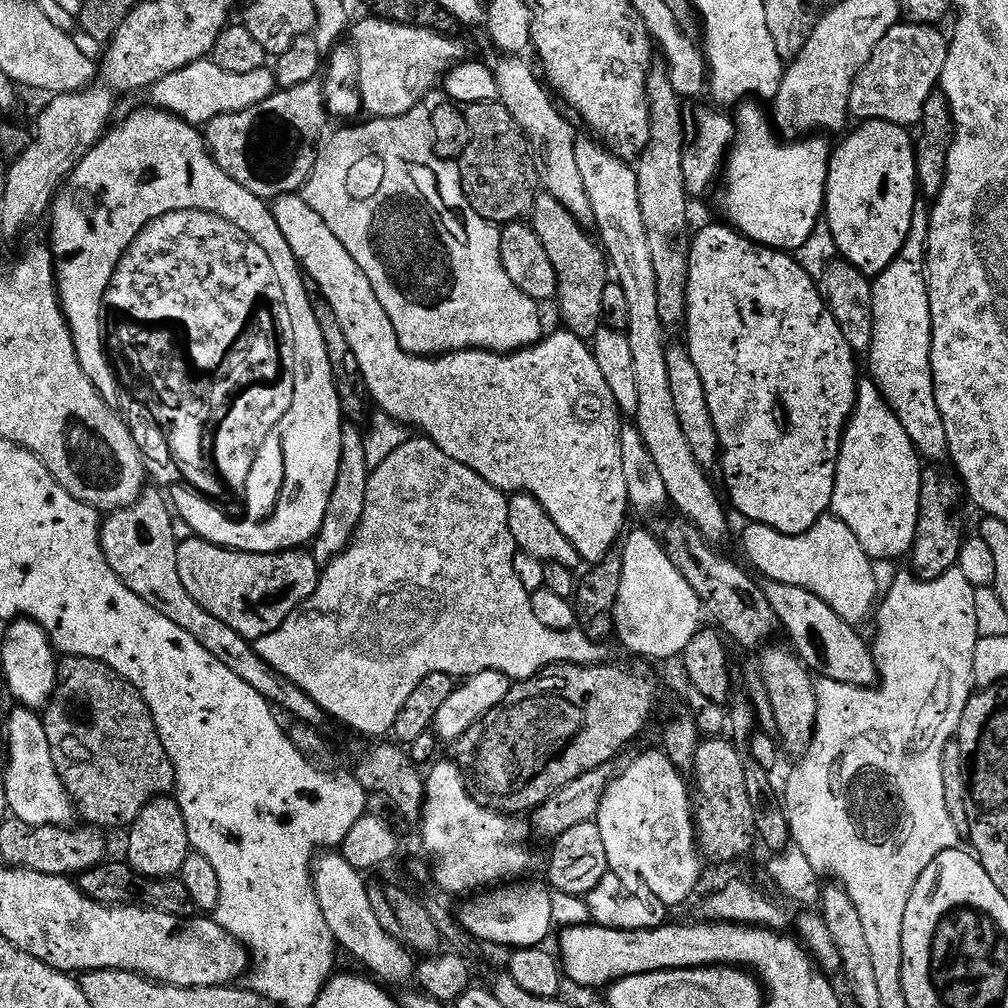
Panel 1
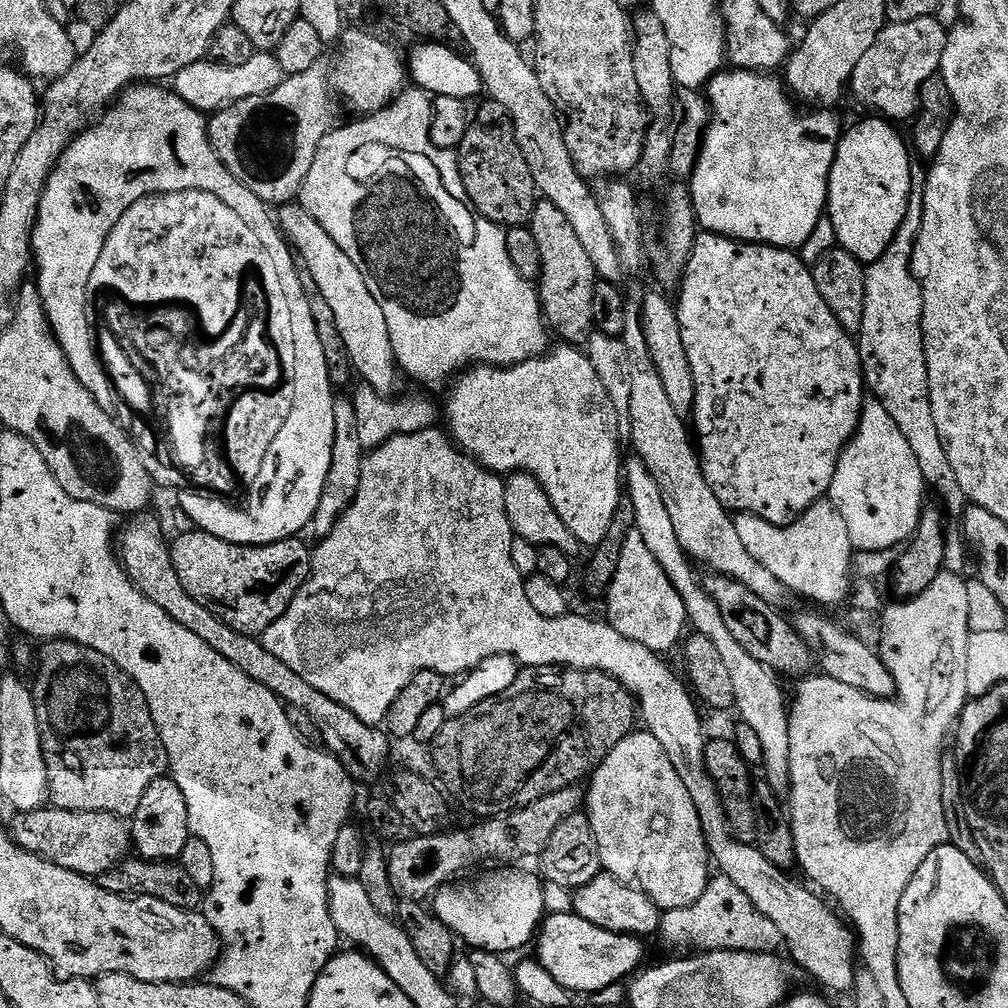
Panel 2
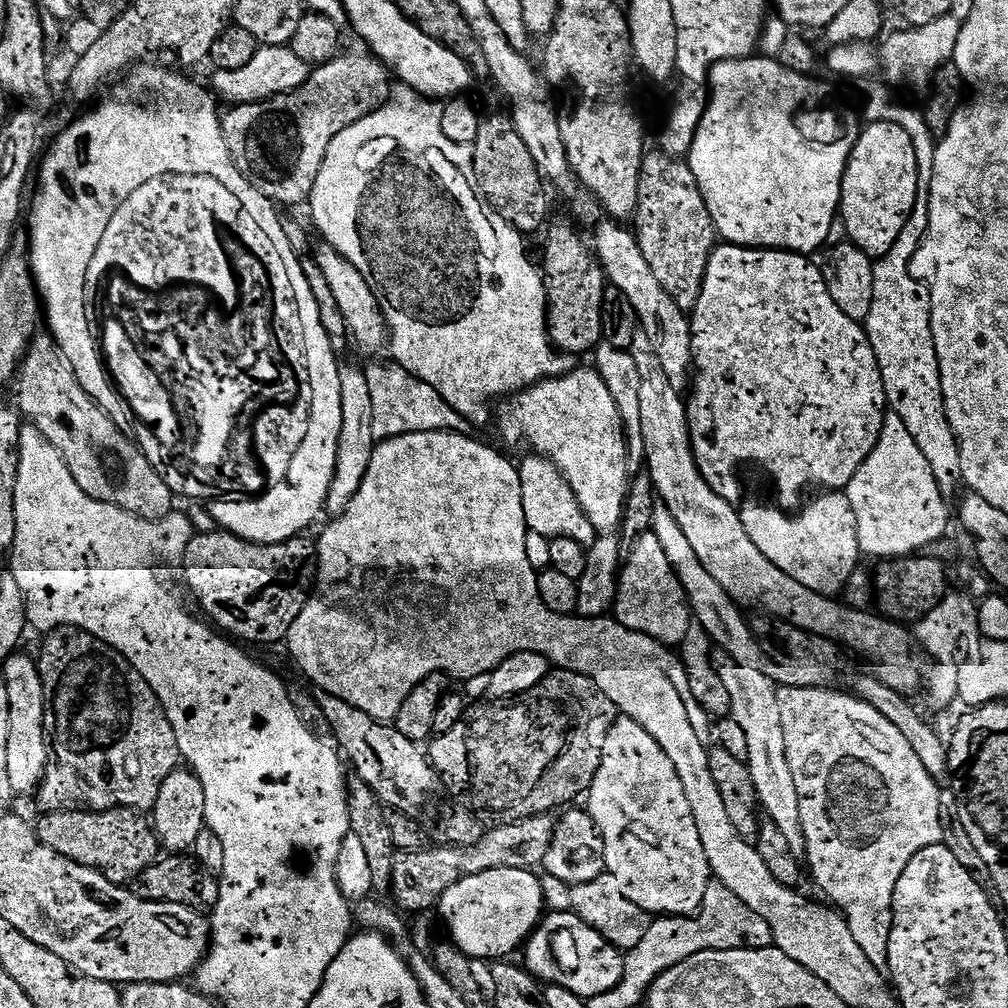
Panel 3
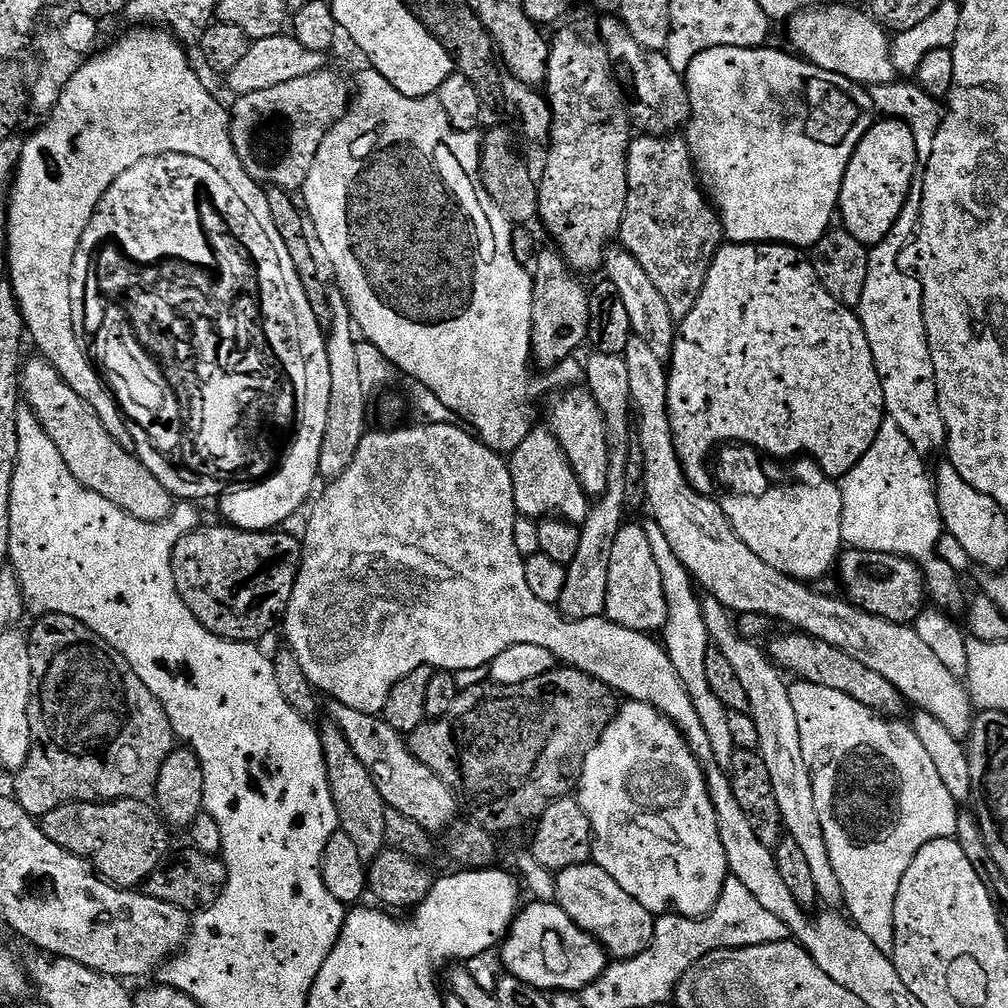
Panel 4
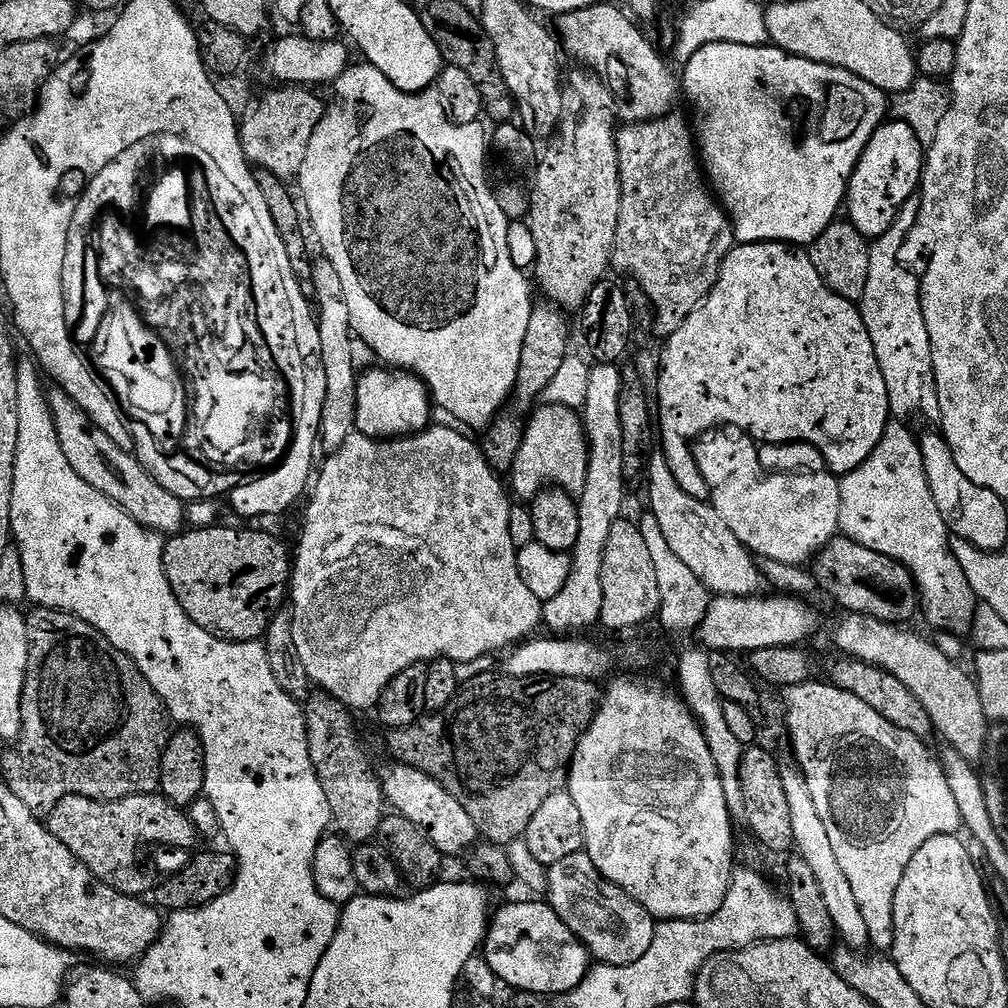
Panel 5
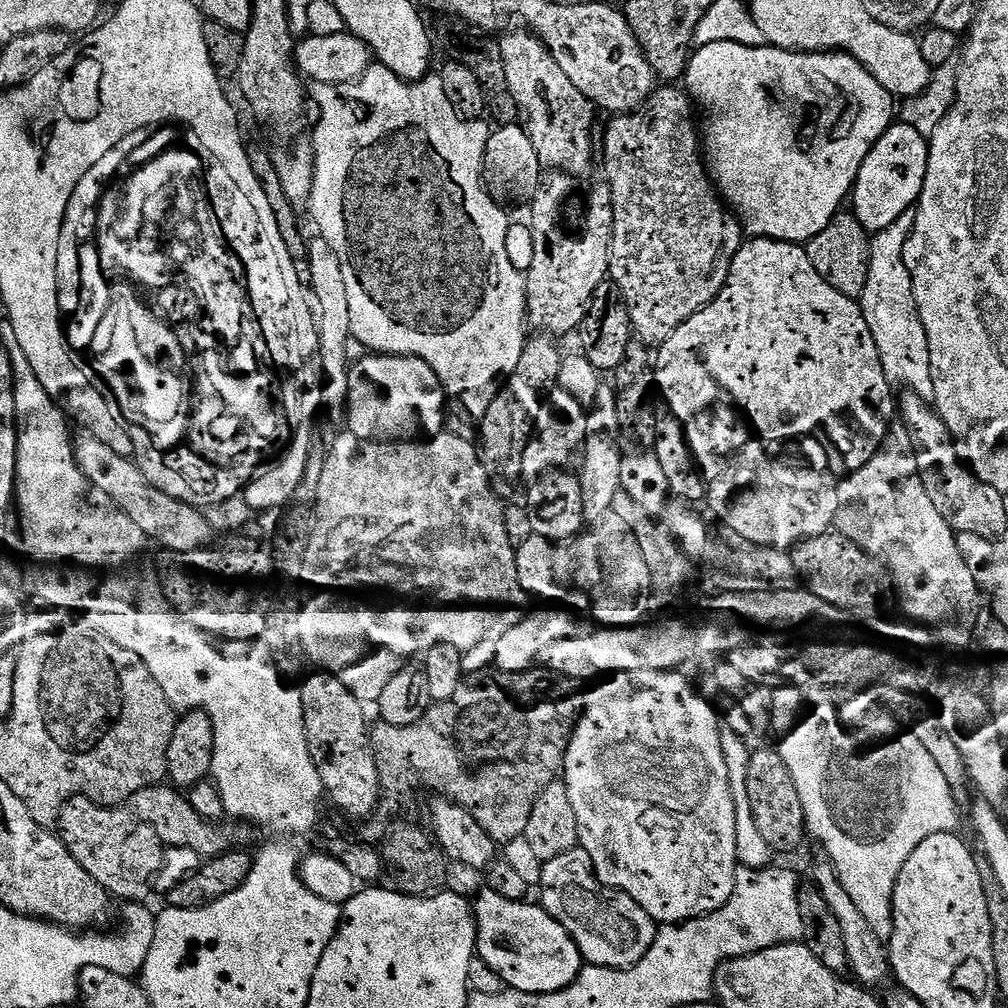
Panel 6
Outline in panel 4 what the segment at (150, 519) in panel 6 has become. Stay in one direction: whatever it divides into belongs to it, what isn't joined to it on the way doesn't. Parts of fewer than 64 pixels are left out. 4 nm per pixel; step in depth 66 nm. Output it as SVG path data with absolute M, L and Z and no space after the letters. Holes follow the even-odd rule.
M35 359L23 365L22 396L46 434L53 439L66 466L70 468L70 474L82 486L95 494L104 495L114 506L142 522L156 523L168 518L173 511L174 499L166 487L154 478L135 454L114 442L106 426L102 426L96 417L96 411L78 394L74 394L74 390L70 390L62 374L54 370L49 360Z

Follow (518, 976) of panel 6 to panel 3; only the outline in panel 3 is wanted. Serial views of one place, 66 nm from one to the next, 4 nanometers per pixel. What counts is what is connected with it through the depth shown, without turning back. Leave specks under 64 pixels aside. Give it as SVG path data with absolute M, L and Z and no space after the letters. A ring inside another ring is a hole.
M549 911L533 929L523 945L522 964L545 985L557 984L574 994L591 998L608 992L624 973L624 956L598 930L590 927L575 912Z

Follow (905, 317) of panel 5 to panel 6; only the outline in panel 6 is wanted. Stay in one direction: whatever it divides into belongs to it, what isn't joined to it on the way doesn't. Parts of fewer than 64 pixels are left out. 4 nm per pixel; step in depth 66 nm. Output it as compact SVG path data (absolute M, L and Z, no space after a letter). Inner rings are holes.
M910 207L902 218L890 222L886 230L871 237L872 253L866 290L858 297L858 303L864 312L866 326L870 326L870 334L874 334L874 346L878 346L882 370L889 384L900 390L917 392L923 400L931 401L934 374L930 370L930 346L926 342L926 330L914 302L912 275L904 265L904 247L916 220L915 207Z

